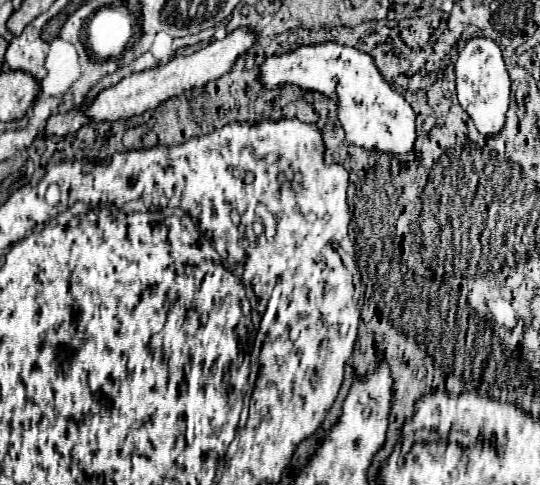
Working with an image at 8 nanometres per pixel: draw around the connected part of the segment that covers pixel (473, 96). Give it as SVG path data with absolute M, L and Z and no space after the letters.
M472 38L460 50L456 62L456 90L458 100L464 100L464 110L470 118L478 118L478 132L496 136L506 122L510 106L510 78L502 60L502 52L490 38Z

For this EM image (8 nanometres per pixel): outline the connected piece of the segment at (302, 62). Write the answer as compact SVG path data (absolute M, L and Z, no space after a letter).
M324 42L316 46L300 46L298 50L282 56L270 56L260 68L260 80L266 88L282 84L296 84L302 90L314 90L336 102L338 120L346 132L346 140L366 150L392 154L400 166L418 160L416 154L416 116L412 106L390 88L378 72L374 60L350 46Z

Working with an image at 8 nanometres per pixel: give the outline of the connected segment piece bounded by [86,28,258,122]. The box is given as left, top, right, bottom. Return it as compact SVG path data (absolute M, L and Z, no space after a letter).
M238 28L232 34L228 34L224 40L212 40L208 46L204 46L202 50L190 56L176 56L164 66L156 66L156 68L144 70L138 74L130 74L128 78L120 80L116 86L102 90L86 114L94 122L106 122L106 120L124 120L124 118L142 114L146 110L154 110L158 104L162 104L164 100L172 96L178 96L196 86L200 88L210 80L218 80L222 74L226 74L234 66L234 60L238 56L246 54L254 46L256 38L258 36L250 28Z

